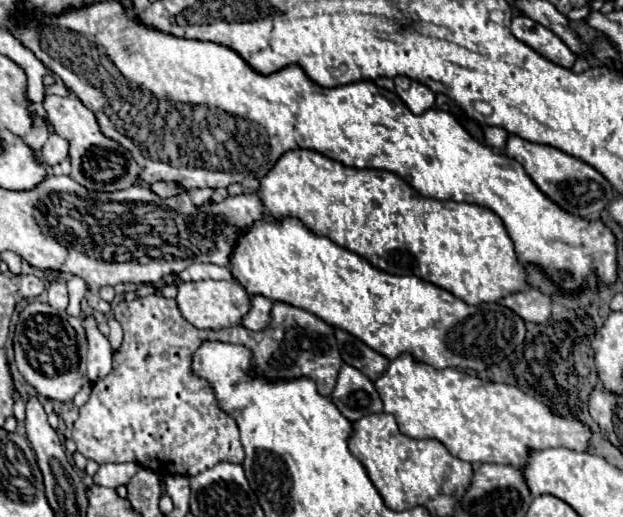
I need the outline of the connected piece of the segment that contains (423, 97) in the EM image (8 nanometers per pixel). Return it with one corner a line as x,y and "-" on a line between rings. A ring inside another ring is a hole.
407,76
395,78
395,94
405,102
405,106
413,114
423,114
429,108
433,108
433,104
435,104
435,94
431,92
431,88
427,88
425,84
421,84
417,80
411,80

